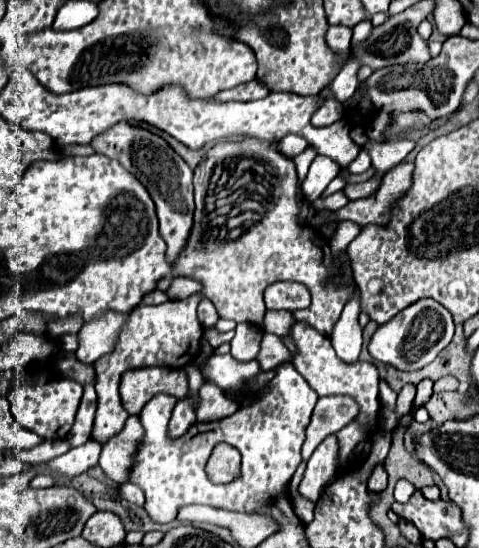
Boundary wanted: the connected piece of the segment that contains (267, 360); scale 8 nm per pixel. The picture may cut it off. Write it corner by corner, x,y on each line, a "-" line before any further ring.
265,333
261,339
261,349
259,349
255,361
259,361
261,371
269,371
269,369
285,363
289,357
291,357
291,353
285,347
285,343
277,335

